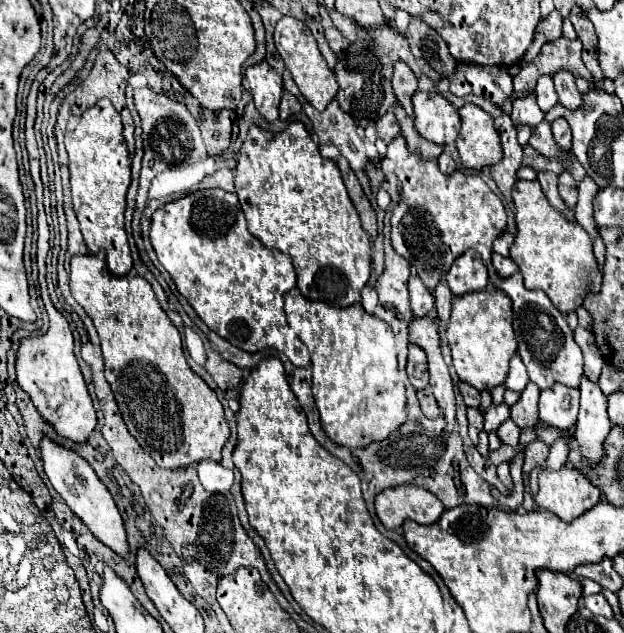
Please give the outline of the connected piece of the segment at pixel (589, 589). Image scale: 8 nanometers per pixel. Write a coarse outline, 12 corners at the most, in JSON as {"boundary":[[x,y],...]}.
{"boundary":[[573,571],[568,575],[583,587],[579,607],[583,607],[585,596],[598,594],[603,588],[597,582],[577,576]]}

